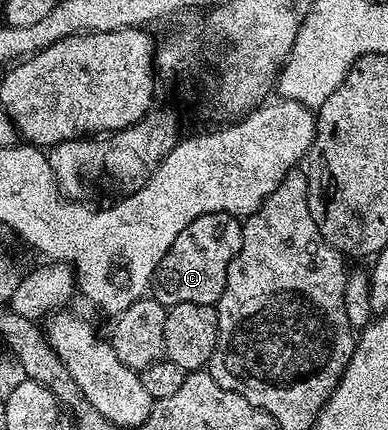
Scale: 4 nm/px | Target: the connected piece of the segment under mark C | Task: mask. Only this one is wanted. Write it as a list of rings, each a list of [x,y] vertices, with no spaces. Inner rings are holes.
[[[204,213],[180,232],[172,241],[172,249],[164,253],[164,261],[154,274],[152,297],[168,309],[181,303],[214,305],[224,293],[228,265],[240,253],[242,223],[228,213]]]

